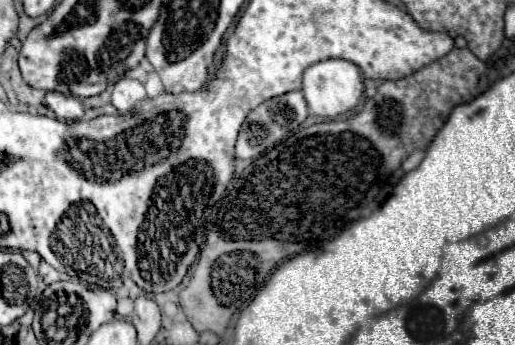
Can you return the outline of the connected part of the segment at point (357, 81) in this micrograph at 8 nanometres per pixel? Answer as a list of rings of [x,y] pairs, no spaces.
[[[327,59],[305,69],[301,91],[307,101],[309,113],[325,119],[335,119],[337,115],[353,109],[359,103],[359,97],[363,95],[363,77],[355,63],[345,59]]]

